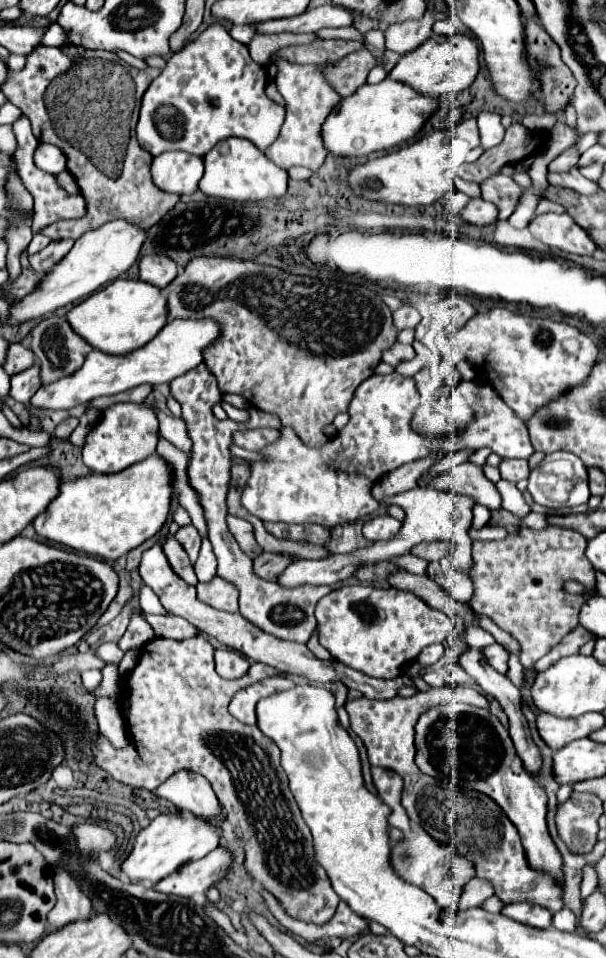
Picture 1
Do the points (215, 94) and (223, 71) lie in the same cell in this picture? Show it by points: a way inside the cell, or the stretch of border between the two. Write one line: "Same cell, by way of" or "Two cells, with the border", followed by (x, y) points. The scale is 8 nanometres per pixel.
Same cell, by way of (219, 83)

